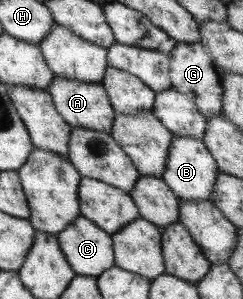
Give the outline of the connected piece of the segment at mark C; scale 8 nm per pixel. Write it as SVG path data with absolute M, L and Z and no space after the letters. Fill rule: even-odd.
M80 214L56 237L59 249L75 275L96 278L113 265L110 235Z

